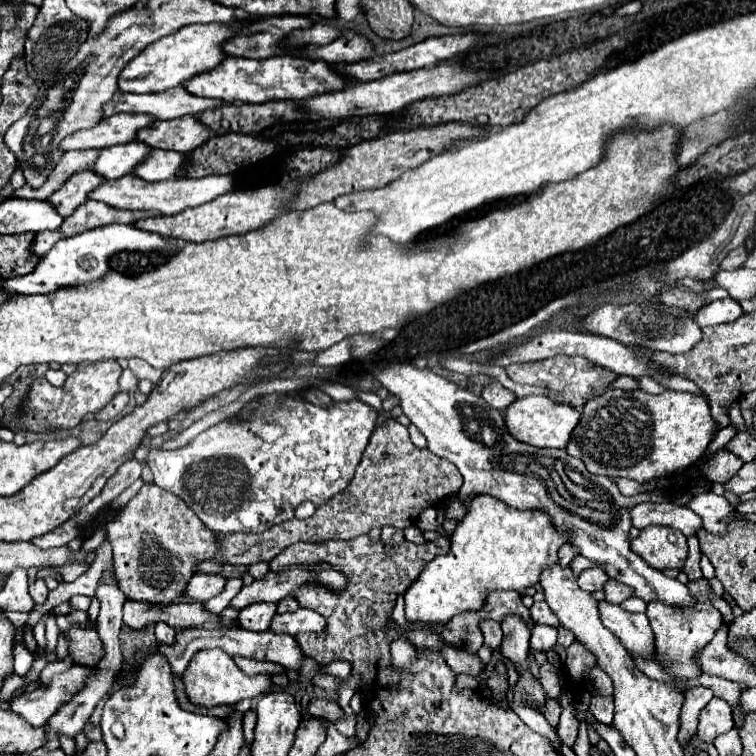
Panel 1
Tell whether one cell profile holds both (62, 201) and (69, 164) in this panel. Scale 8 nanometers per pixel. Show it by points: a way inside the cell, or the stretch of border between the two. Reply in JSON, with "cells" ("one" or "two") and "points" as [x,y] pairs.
{"cells":"two","points":[[47,200],[56,190],[59,190],[64,185],[64,182],[72,174],[88,170]]}

